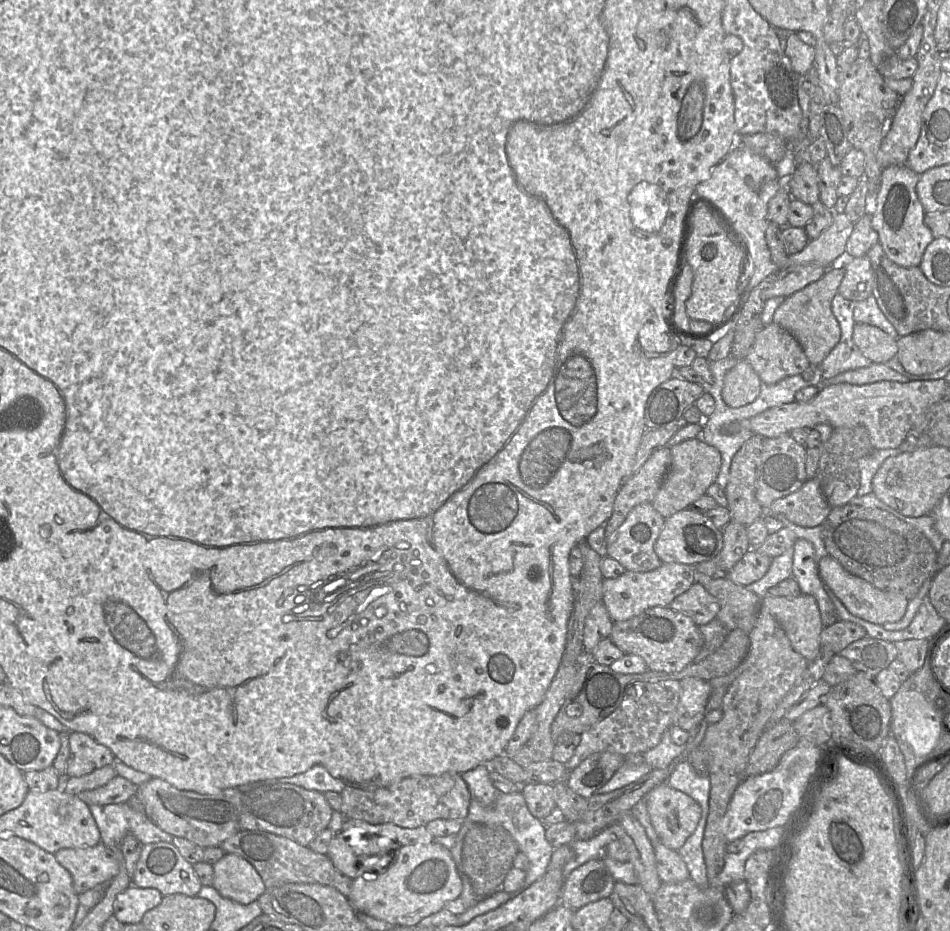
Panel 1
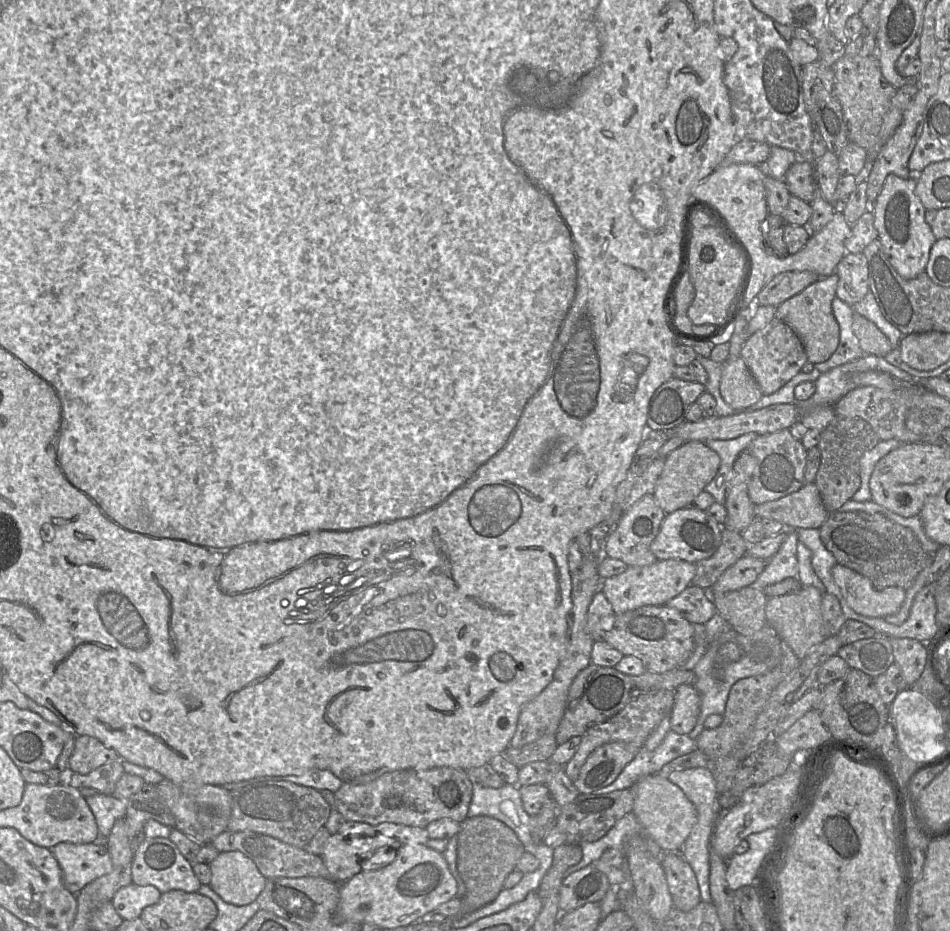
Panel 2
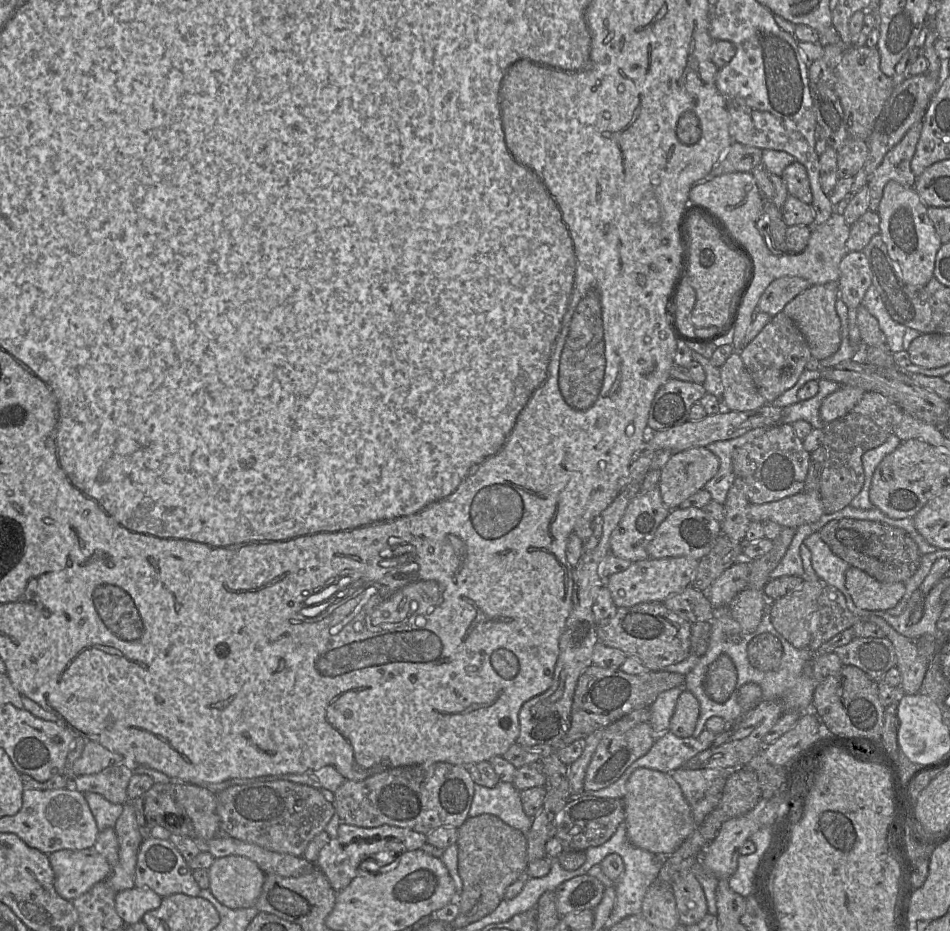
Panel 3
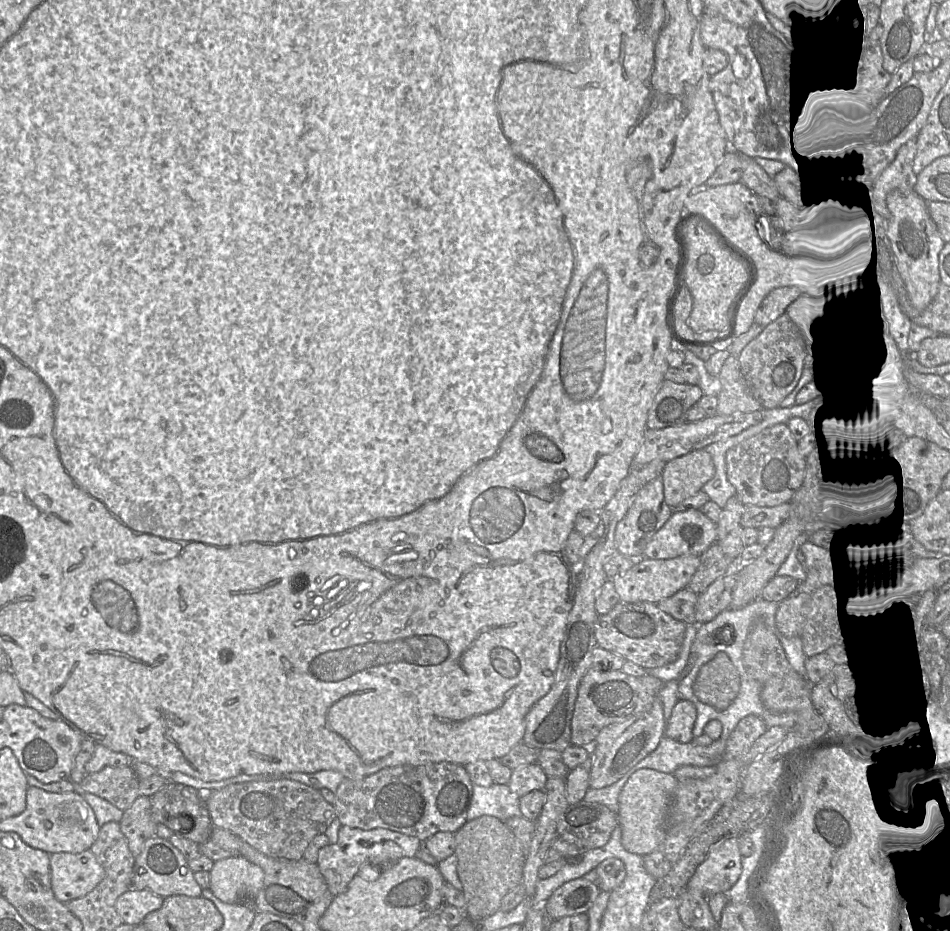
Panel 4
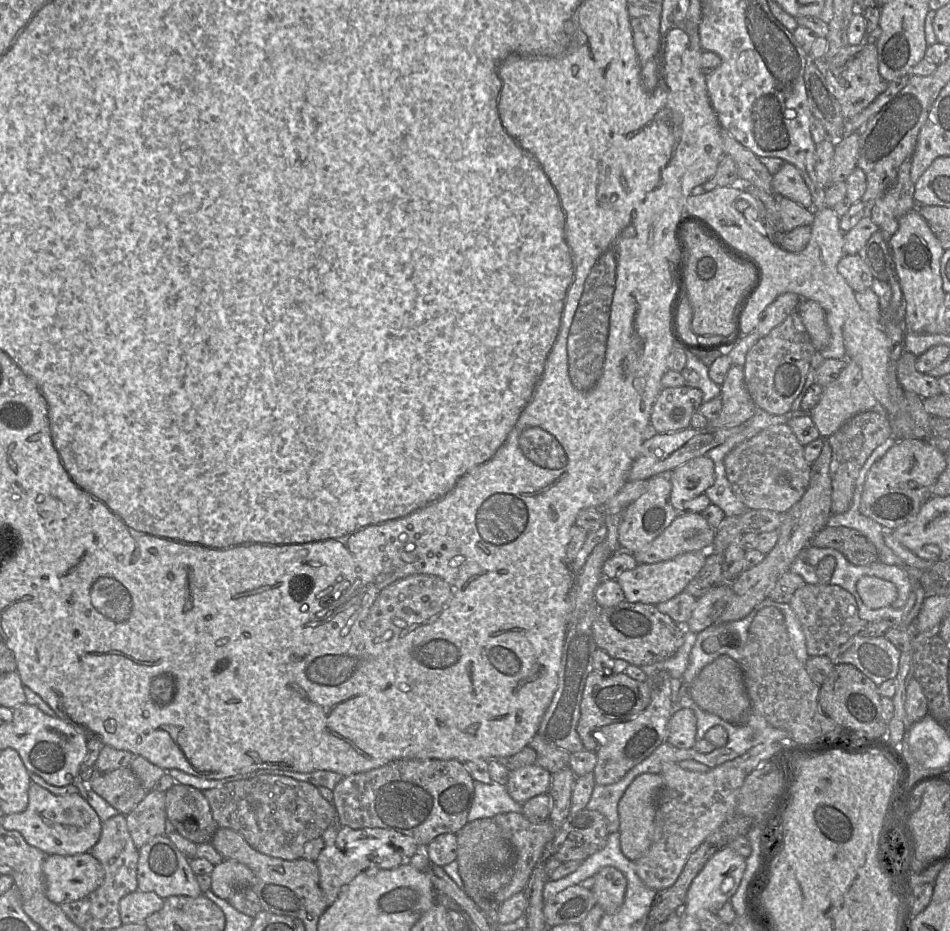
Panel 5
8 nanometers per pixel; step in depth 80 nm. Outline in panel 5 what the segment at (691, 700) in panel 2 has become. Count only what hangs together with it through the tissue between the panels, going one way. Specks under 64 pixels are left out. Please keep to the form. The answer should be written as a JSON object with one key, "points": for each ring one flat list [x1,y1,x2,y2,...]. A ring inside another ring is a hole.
{"points":[[676,707,669,722,668,743,679,749,693,748,697,742,697,718,693,710]]}

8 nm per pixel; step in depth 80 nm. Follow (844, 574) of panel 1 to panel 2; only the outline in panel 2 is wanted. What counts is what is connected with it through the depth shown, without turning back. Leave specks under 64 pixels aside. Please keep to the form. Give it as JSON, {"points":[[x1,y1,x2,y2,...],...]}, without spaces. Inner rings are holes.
{"points":[[838,562,832,568,832,575,848,606,866,617,884,618,896,613,906,596,901,587,877,589,868,577]]}

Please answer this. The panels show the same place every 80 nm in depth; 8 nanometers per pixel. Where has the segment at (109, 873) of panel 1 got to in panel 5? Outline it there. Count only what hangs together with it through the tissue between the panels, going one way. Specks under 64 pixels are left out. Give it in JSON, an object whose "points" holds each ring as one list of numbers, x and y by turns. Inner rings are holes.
{"points":[[90,852,49,855,43,862,43,874,46,895,58,905,83,899,104,880,102,865]]}

